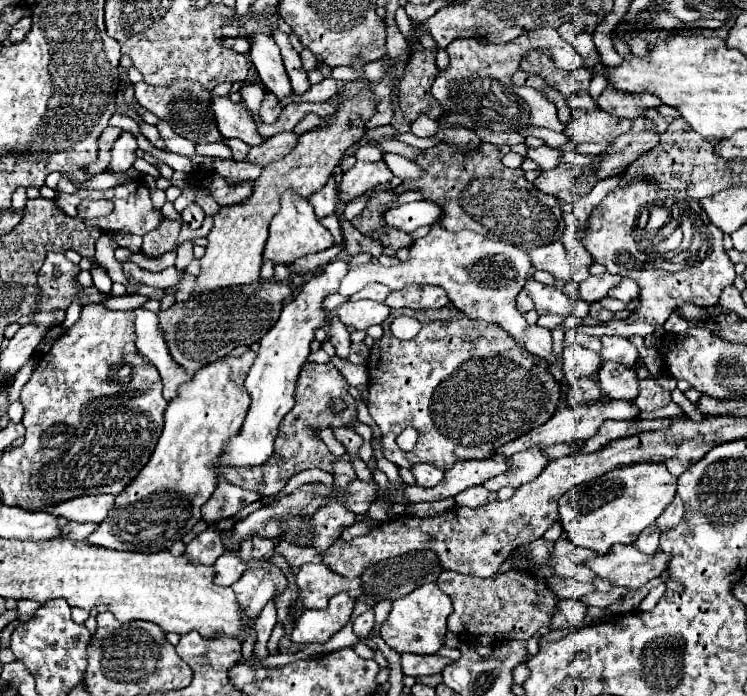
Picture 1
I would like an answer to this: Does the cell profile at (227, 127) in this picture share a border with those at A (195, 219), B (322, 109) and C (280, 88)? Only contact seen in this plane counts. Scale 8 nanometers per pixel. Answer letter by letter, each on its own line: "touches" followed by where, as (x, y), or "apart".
A: apart
B: touches (259, 131)
C: apart

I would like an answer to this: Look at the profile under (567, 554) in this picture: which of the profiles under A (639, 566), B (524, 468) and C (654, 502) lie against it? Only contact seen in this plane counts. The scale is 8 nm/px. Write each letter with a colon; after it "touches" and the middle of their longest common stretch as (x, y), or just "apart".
A: touches (589, 567)
B: apart
C: touches (579, 545)

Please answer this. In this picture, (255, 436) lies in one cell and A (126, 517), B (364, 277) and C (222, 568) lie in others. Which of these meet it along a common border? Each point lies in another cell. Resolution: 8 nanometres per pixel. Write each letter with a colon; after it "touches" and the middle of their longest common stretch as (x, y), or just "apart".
A: touches (245, 415)
B: touches (340, 280)
C: apart

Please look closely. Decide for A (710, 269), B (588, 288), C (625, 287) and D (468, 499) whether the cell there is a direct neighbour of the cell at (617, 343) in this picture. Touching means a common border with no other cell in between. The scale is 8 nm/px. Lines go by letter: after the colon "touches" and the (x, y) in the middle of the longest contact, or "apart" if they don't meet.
A: touches (616, 335)
B: apart
C: apart
D: apart

